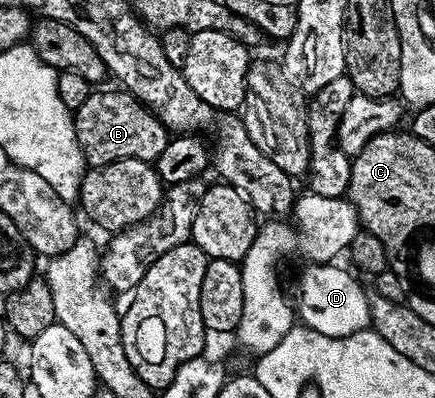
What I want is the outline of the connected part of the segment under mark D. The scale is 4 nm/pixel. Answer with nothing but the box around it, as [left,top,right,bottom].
[297,265,371,339]

